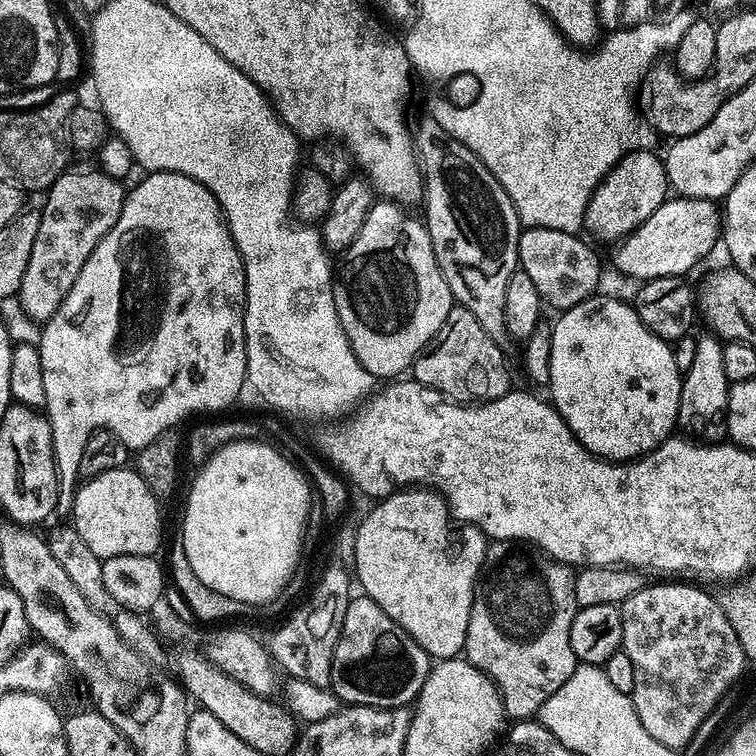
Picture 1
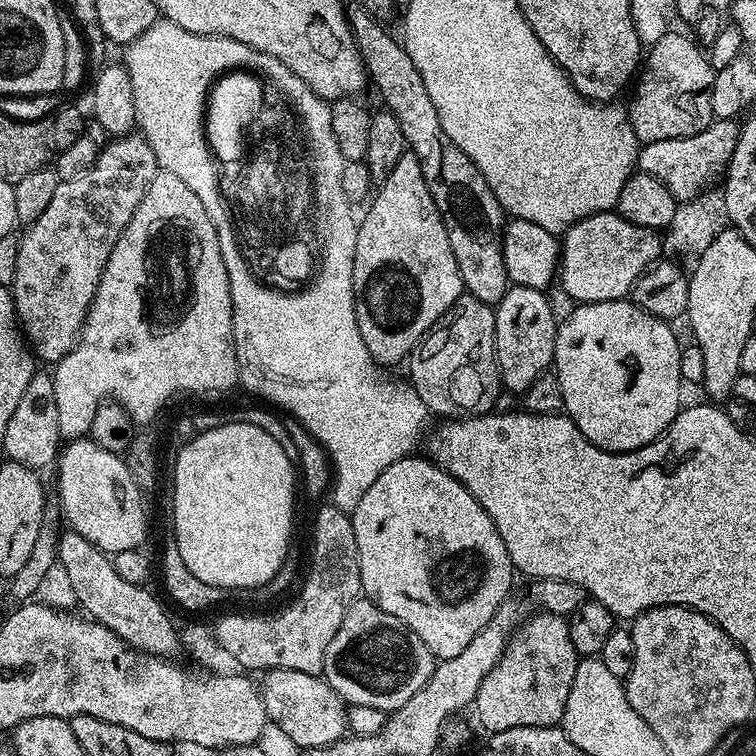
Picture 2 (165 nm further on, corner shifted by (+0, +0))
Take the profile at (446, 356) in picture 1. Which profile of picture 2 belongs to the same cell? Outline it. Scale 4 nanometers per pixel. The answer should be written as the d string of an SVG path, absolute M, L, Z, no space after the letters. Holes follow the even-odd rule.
M461 294L452 305L446 310L446 314L441 316L437 324L432 325L428 332L416 345L414 351L411 353L410 361L412 360L412 377L410 383L412 388L418 394L418 398L422 398L422 402L427 406L429 413L435 414L436 412L440 418L467 418L469 416L482 416L493 411L492 408L496 404L496 399L499 398L500 392L502 393L502 385L500 382L500 367L496 365L496 339L494 338L494 330L496 329L496 313L493 305L482 302L478 298L467 294Z

